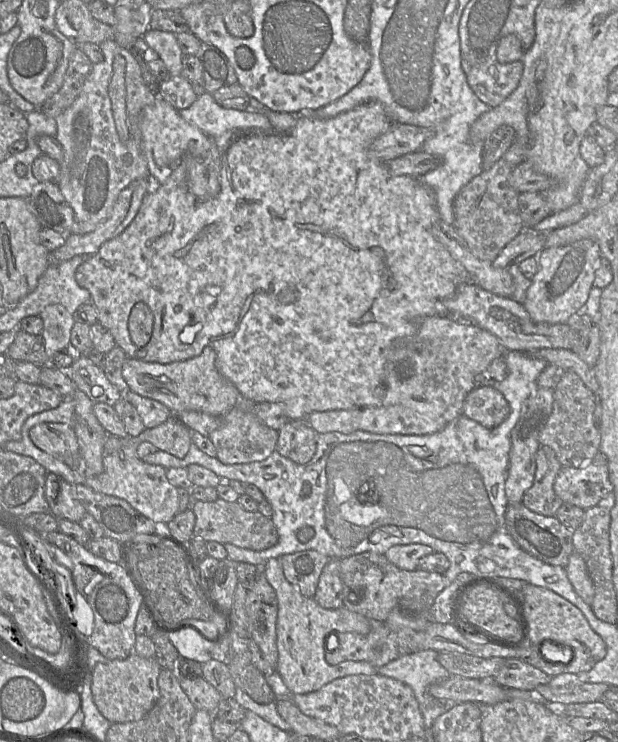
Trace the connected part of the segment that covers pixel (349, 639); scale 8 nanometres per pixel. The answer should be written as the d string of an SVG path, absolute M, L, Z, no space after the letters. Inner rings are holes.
M331 632L324 642L325 660L330 665L336 665L347 660L365 661L365 635L351 632Z

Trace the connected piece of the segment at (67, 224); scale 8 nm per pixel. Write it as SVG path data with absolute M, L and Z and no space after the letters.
M36 183L26 199L30 210L42 227L52 229L63 235L73 233L74 211L56 183Z

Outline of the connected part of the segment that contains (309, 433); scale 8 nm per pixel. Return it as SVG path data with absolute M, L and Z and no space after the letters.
M288 420L277 430L276 451L297 464L311 460L318 433L305 420Z

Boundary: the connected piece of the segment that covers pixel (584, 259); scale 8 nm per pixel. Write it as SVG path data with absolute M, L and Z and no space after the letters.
M591 239L542 249L538 254L538 270L523 303L531 319L538 323L567 324L569 317L587 301L600 260L599 245Z

